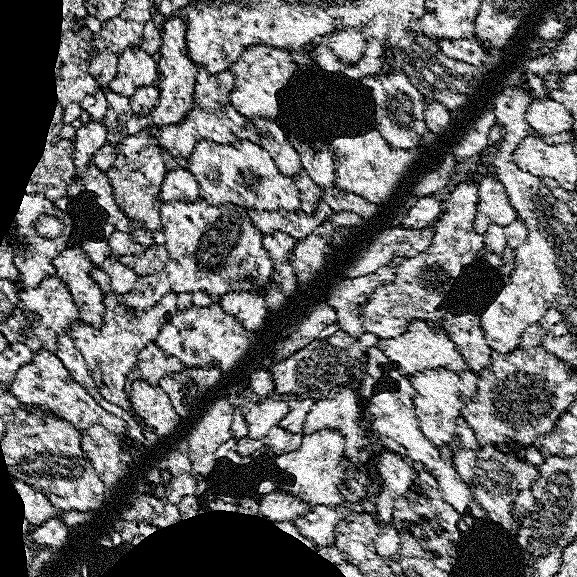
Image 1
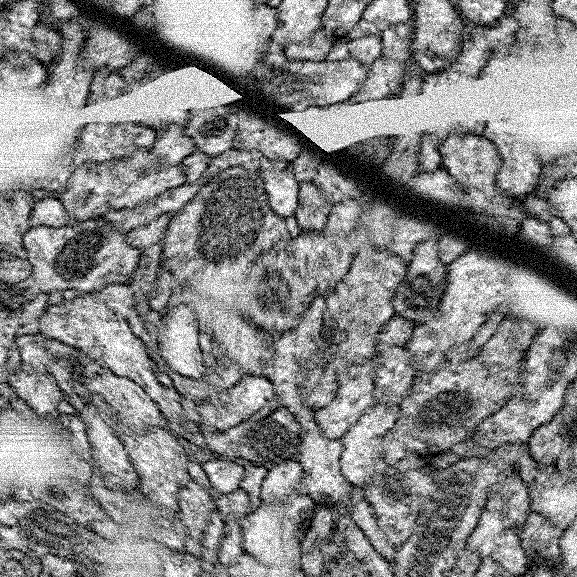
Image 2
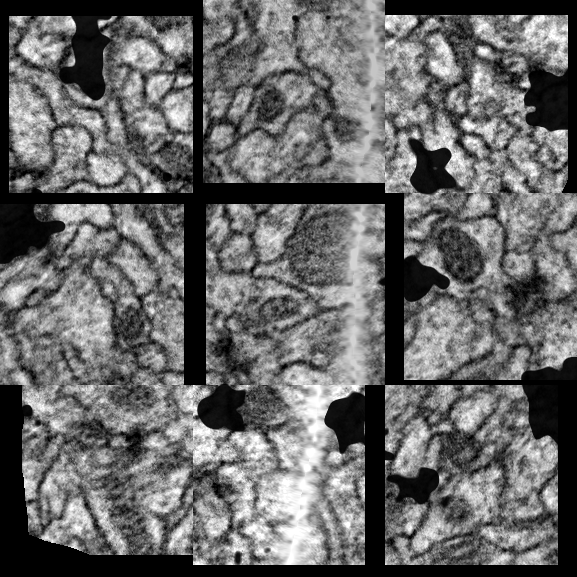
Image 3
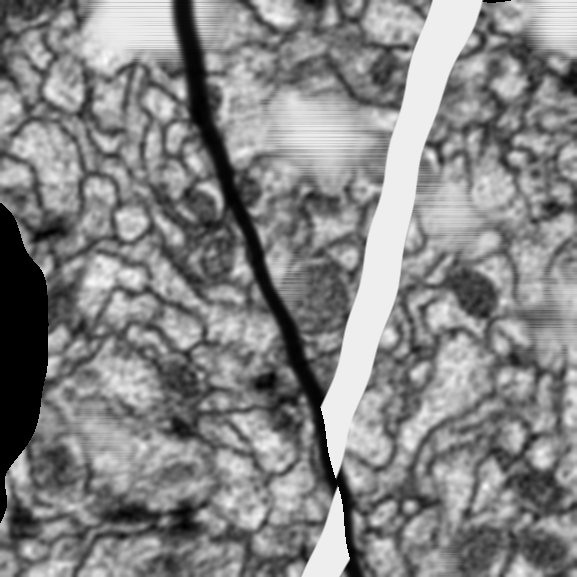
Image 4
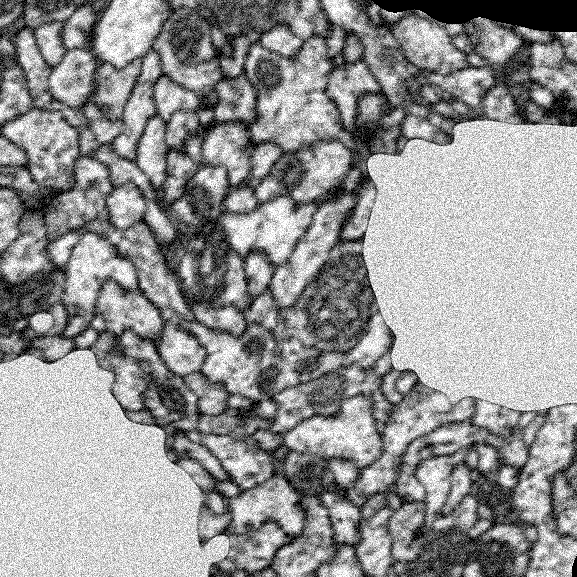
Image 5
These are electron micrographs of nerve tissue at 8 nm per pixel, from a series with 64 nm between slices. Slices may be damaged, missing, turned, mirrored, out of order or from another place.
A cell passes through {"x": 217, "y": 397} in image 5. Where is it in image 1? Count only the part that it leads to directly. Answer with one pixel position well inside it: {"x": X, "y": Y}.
{"x": 416, "y": 297}

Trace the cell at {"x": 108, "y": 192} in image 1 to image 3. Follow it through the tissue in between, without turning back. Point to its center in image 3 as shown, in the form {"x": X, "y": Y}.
{"x": 561, "y": 218}

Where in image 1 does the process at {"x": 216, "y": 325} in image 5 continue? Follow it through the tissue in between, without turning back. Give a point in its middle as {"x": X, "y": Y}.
{"x": 423, "y": 216}

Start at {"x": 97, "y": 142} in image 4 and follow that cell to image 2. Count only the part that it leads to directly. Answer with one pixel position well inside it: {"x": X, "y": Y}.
{"x": 426, "y": 62}

